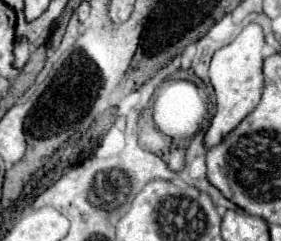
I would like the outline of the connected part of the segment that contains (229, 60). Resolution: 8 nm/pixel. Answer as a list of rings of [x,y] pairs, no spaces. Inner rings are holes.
[[[250,23],[244,27],[244,31],[226,47],[218,49],[212,55],[212,63],[210,63],[210,83],[214,87],[216,93],[216,101],[218,101],[218,113],[214,115],[214,119],[210,121],[210,127],[204,135],[204,147],[216,147],[220,145],[220,141],[224,141],[224,137],[248,115],[252,113],[252,109],[256,109],[256,105],[260,103],[262,97],[262,83],[264,83],[264,75],[262,75],[262,59],[264,59],[264,35],[262,35],[262,27],[256,23]]]

